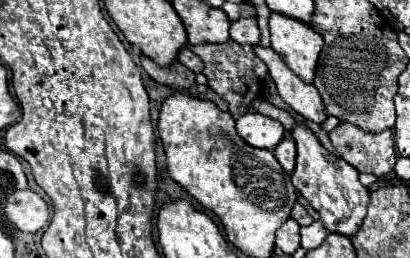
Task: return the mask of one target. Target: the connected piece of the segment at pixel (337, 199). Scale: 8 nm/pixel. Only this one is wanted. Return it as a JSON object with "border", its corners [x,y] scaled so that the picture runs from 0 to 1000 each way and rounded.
{"border":[[[722,481],[712,504],[712,535],[727,574],[722,605],[722,659],[712,667],[712,713],[717,729],[756,783],[756,798],[780,829],[780,860],[800,899],[824,899],[844,922],[859,922],[873,884],[883,876],[883,853],[893,837],[898,806],[898,729],[888,729],[873,698],[873,659],[854,651],[844,620],[815,612],[800,581],[785,574],[776,535],[746,496]]]}

